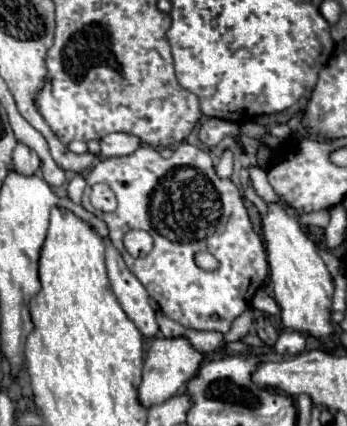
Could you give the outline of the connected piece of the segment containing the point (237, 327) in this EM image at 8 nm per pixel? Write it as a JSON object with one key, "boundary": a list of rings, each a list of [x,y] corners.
{"boundary":[[[247,308],[247,310],[245,310],[245,312],[243,312],[235,322],[233,322],[231,330],[223,336],[225,344],[235,342],[235,340],[241,340],[241,338],[249,332],[249,328],[253,326],[253,320],[255,320],[255,312],[253,312],[251,308]]]}

